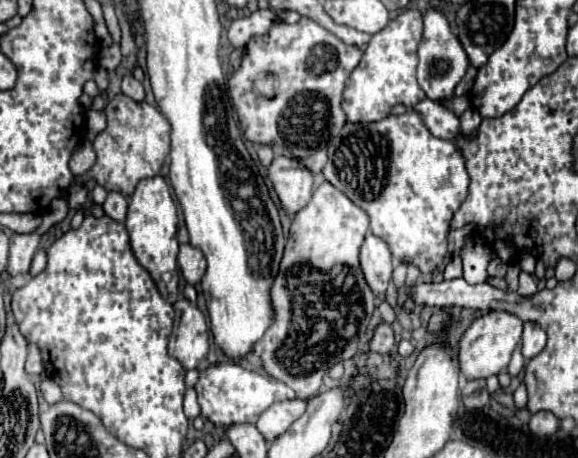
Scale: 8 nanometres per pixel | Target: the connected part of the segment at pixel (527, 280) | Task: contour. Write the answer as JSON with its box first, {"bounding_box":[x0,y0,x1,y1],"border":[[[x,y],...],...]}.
{"bounding_box":[518,271,538,297],"border":[[[520,271],[520,287],[518,287],[518,293],[522,293],[524,297],[530,297],[530,293],[536,293],[538,287],[536,287],[536,281],[532,275],[528,275],[526,271]]]}

